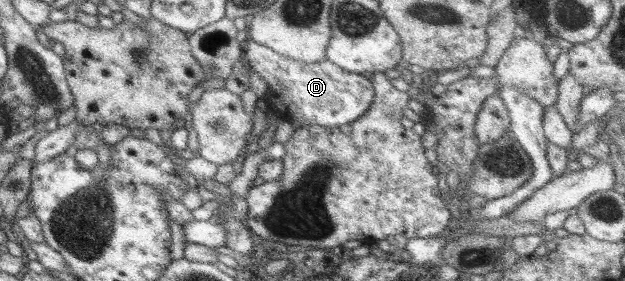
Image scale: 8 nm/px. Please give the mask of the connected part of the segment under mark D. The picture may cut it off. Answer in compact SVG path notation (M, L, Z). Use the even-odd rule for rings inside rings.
M247 39L243 44L243 61L251 73L257 73L267 83L266 103L279 117L302 125L341 127L363 116L373 104L375 90L372 81L363 74L354 74L323 59L315 63L300 62L280 56Z

